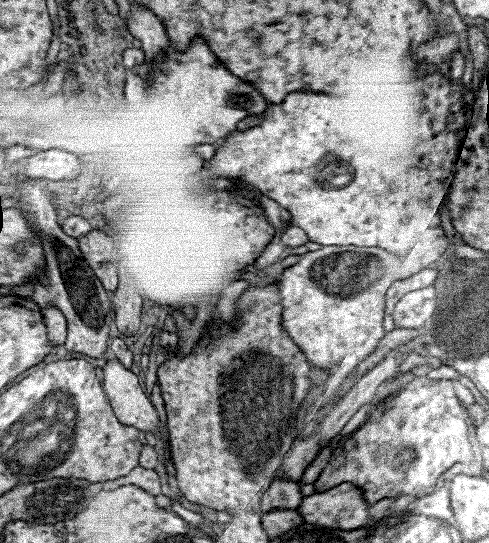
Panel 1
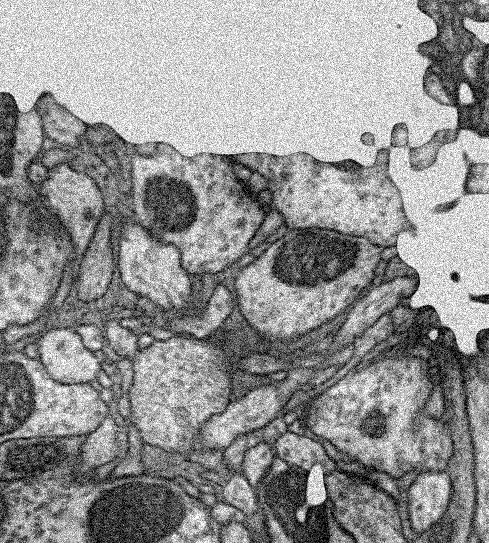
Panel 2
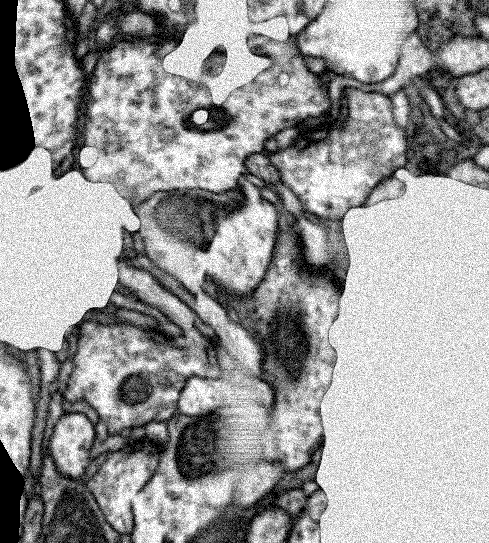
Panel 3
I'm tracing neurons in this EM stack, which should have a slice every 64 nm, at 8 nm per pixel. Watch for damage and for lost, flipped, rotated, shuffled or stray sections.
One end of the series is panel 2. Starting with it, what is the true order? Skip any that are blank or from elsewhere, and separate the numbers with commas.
2, 3, 1

